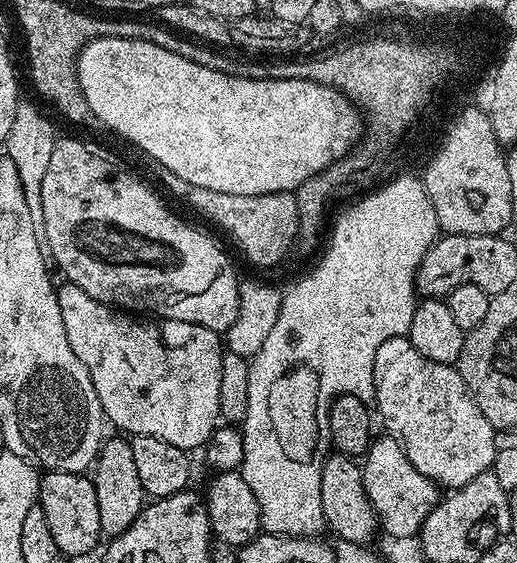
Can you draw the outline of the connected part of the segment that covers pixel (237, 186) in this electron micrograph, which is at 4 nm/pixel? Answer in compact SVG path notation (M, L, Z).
M95 38L81 48L80 55L76 58L76 71L93 119L97 118L98 121L105 122L110 129L117 130L126 141L133 142L140 150L145 150L156 161L157 167L170 168L170 172L174 172L174 176L182 176L182 180L213 192L234 192L234 196L295 192L303 182L310 180L310 176L322 172L330 164L334 164L352 153L366 130L366 122L361 111L357 109L352 99L335 90L333 86L326 86L322 82L311 82L310 80L239 78L237 74L227 74L221 70L211 70L202 64L194 64L181 54L166 52L166 48L158 48L158 44L150 44L146 40L137 38Z

